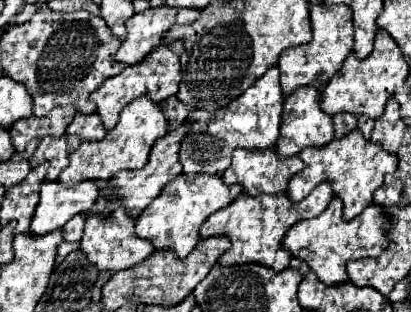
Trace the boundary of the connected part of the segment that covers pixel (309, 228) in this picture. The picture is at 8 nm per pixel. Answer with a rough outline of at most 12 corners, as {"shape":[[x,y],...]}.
{"shape":[[335,197],[283,239],[327,285],[349,259],[385,251],[389,215],[371,203],[351,221]]}

